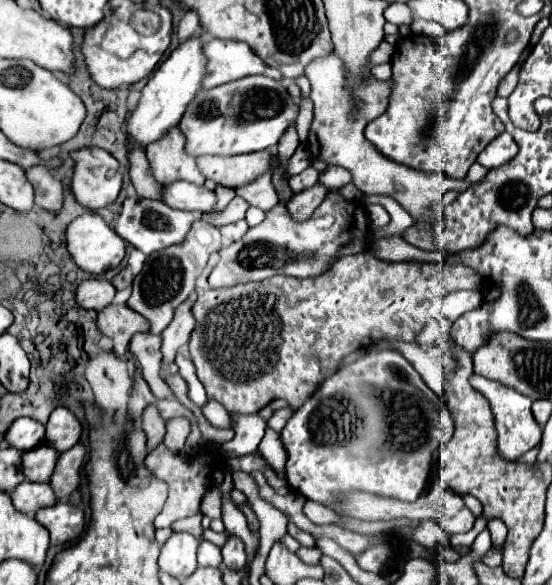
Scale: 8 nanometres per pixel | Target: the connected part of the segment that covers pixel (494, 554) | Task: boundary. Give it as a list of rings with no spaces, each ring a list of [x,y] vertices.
[[[491,546],[491,550],[487,554],[483,554],[481,562],[485,562],[485,566],[491,566],[491,568],[497,568],[501,566],[501,548],[495,548]]]

